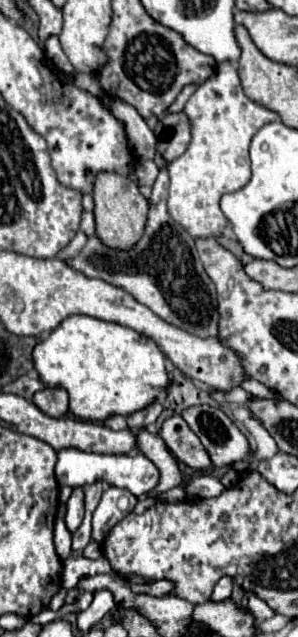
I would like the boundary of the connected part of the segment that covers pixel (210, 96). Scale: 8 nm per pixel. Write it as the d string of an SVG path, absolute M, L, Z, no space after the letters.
M218 64L214 76L196 88L188 98L184 112L192 122L192 140L188 150L168 164L170 172L170 216L196 238L218 238L222 226L228 224L220 210L220 198L228 192L236 192L250 180L248 146L252 136L268 122L280 120L276 112L252 102L240 86L238 72L232 64Z

